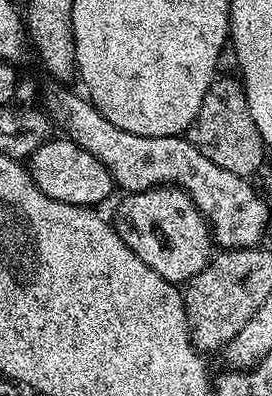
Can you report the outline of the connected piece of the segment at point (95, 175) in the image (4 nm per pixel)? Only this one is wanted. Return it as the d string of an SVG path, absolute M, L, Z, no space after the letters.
M52 137L42 143L29 157L29 170L37 189L53 201L65 201L78 207L98 208L116 190L115 180L105 165L85 149L66 137Z

